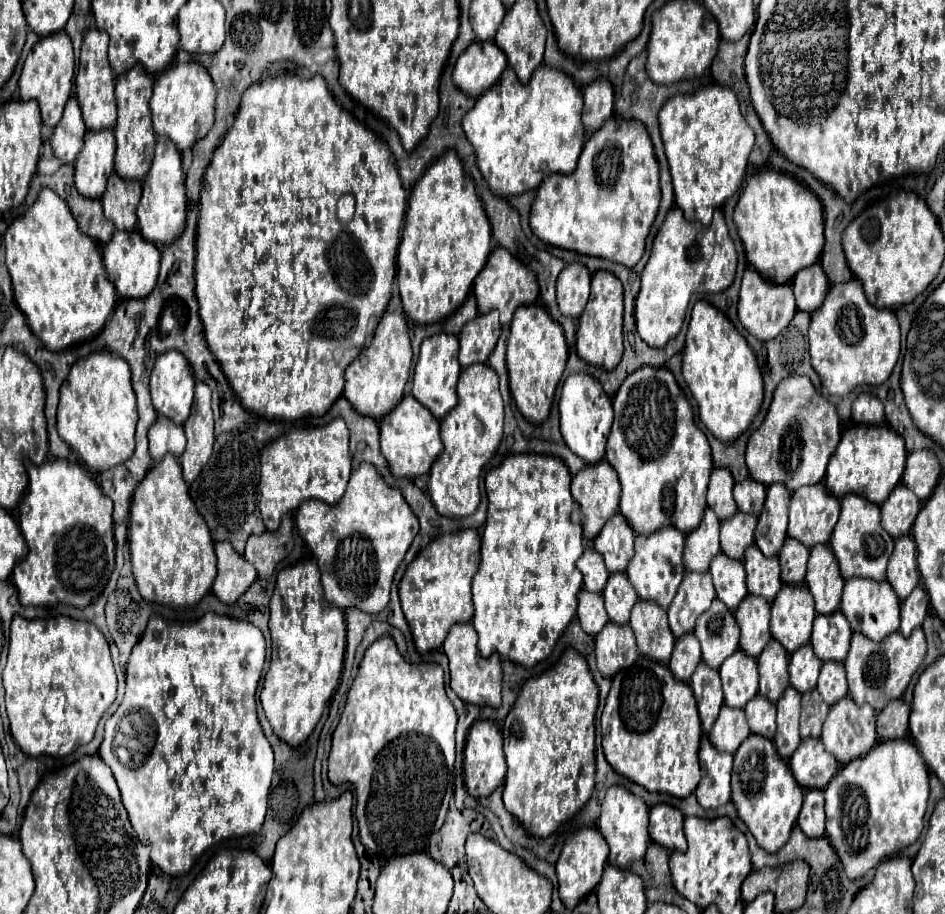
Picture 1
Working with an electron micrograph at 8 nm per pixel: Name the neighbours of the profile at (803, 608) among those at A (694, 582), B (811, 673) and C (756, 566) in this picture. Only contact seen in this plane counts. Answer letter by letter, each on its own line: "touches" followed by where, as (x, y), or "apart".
A: apart
B: touches (800, 647)
C: touches (777, 593)

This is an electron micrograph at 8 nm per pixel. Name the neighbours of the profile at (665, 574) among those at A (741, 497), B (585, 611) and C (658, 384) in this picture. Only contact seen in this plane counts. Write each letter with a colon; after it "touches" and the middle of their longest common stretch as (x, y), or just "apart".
A: apart
B: apart
C: touches (659, 530)

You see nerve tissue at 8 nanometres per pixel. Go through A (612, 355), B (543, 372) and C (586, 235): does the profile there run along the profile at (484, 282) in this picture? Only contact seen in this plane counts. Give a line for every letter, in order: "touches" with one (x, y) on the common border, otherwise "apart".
A: apart
B: touches (518, 307)
C: apart

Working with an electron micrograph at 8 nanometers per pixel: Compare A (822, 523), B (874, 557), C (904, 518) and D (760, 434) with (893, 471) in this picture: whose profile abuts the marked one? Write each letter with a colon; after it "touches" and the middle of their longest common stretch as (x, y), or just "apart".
A: touches (830, 490)
B: touches (861, 496)
C: touches (890, 492)
D: touches (832, 454)

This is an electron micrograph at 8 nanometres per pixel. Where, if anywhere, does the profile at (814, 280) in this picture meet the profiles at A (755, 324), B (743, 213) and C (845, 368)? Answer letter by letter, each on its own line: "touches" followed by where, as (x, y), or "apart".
A: touches (794, 297)
B: touches (802, 268)
C: touches (823, 299)

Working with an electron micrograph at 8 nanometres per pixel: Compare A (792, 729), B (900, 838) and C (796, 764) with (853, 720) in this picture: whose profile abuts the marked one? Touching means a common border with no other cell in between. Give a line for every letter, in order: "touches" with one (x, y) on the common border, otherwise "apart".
A: apart
B: touches (861, 755)
C: touches (829, 751)

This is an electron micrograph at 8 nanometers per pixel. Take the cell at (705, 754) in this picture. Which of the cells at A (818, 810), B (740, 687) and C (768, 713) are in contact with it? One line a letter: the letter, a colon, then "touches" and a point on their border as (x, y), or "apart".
A: apart
B: apart
C: apart

